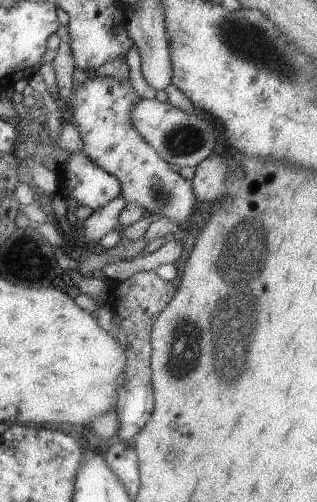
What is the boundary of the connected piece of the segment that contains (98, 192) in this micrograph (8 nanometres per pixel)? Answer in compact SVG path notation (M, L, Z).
M82 151L72 152L56 173L61 181L58 193L76 199L80 206L91 211L105 206L121 193L118 180L104 168L94 165Z

